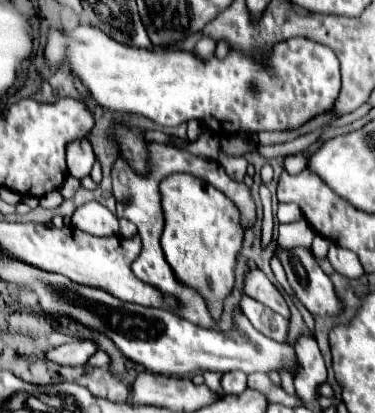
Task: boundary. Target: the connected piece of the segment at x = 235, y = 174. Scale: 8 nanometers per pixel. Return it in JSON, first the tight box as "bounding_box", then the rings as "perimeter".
{"bounding_box":[217,154,247,182],"perimeter":[[[219,154],[217,162],[221,162],[221,166],[227,170],[227,174],[231,174],[231,178],[235,178],[239,182],[243,180],[243,176],[247,172],[247,160],[243,156],[239,156],[239,158],[227,158],[227,156]]]}

